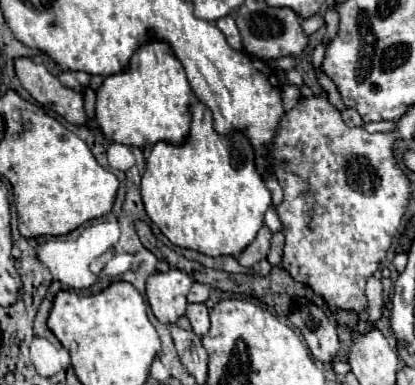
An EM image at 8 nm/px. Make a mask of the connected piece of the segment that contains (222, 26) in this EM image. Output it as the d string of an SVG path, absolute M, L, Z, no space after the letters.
M225 16L225 18L217 20L215 24L217 24L217 28L225 34L229 46L233 46L235 50L241 50L241 38L239 38L239 30L237 30L237 26L235 26L233 16Z

